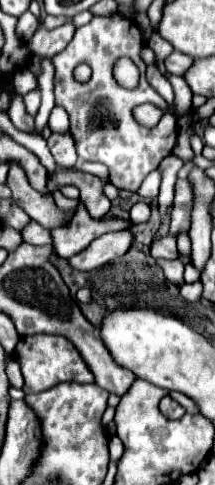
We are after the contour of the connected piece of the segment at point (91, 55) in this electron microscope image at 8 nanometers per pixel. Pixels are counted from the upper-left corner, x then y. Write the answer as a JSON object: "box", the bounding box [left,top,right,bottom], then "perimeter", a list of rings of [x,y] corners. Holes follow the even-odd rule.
{"box":[51,16,177,192],"perimeter":[[[95,16],[89,24],[77,28],[75,38],[67,44],[67,48],[51,58],[55,66],[55,104],[63,106],[71,120],[71,136],[75,140],[75,150],[81,160],[101,162],[109,168],[109,180],[115,188],[125,188],[137,192],[143,178],[159,166],[159,162],[171,154],[177,142],[177,118],[167,110],[167,102],[147,84],[145,78],[145,62],[139,58],[143,44],[137,24],[125,16]],[[127,56],[135,62],[141,72],[141,82],[135,90],[121,88],[113,78],[113,64],[117,58]],[[81,62],[87,62],[93,70],[89,82],[79,84],[73,78],[73,68]],[[151,102],[163,110],[163,118],[157,128],[143,128],[135,122],[131,110],[137,104]],[[95,110],[103,122],[95,120]]]}

